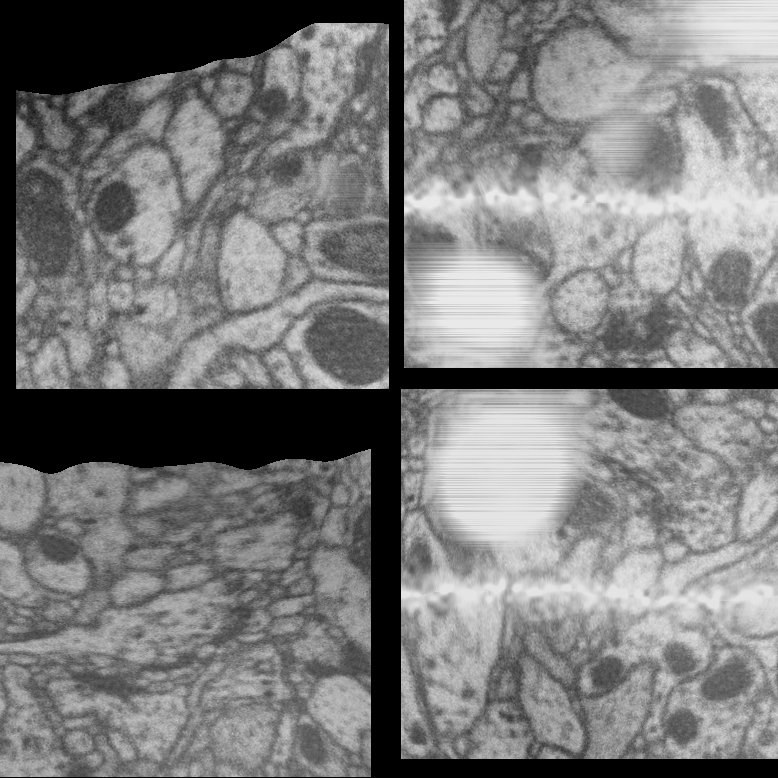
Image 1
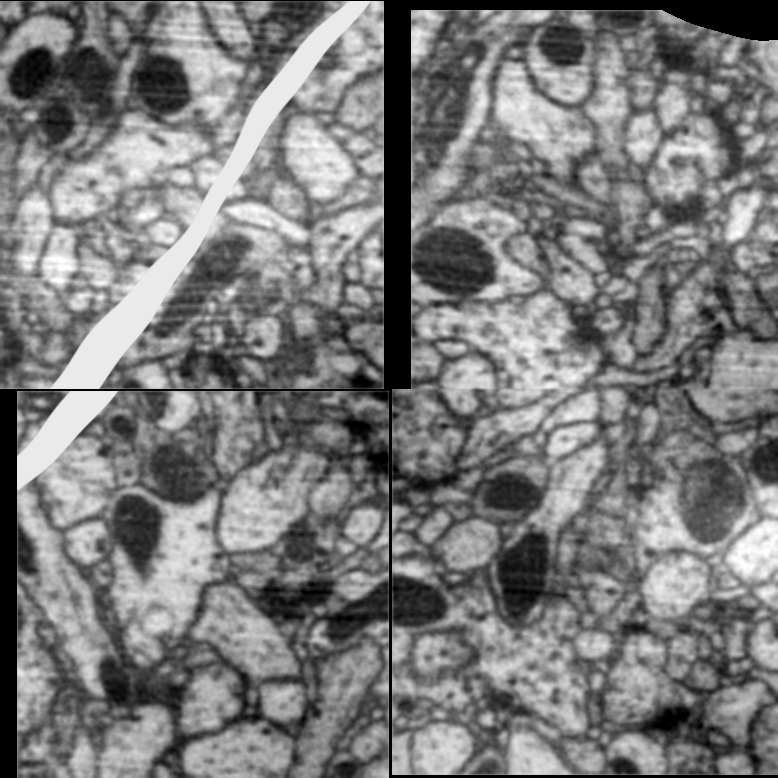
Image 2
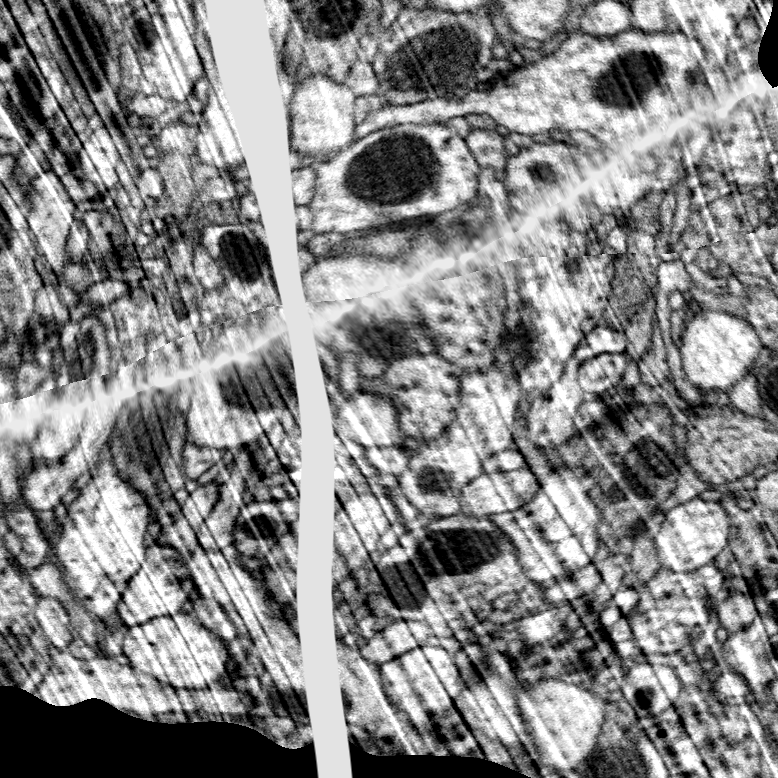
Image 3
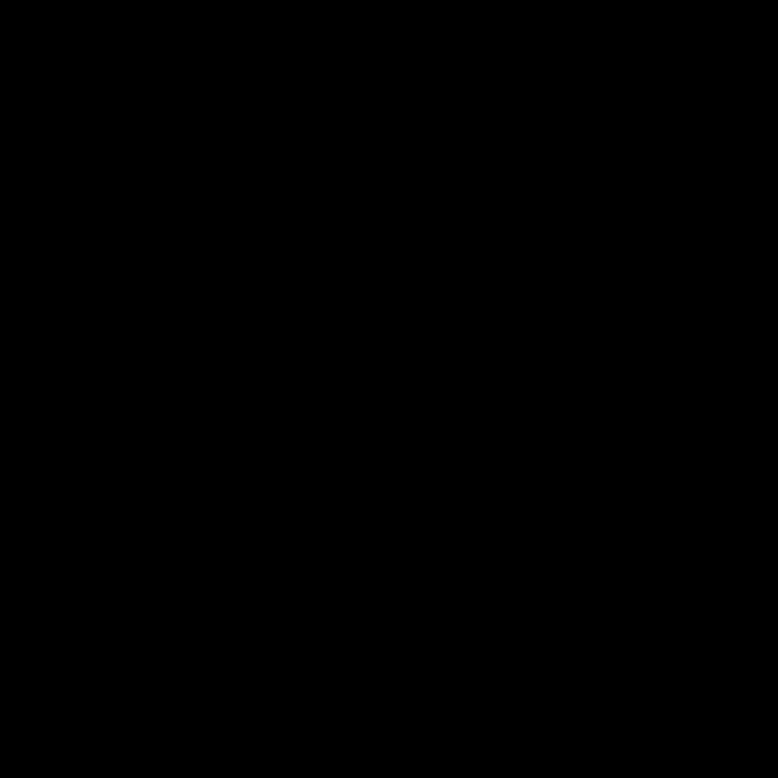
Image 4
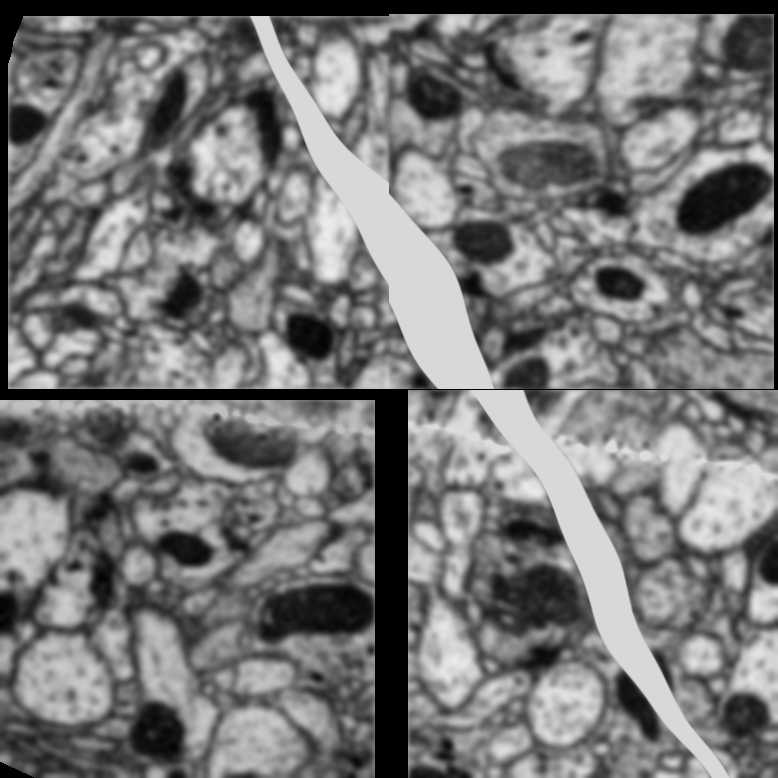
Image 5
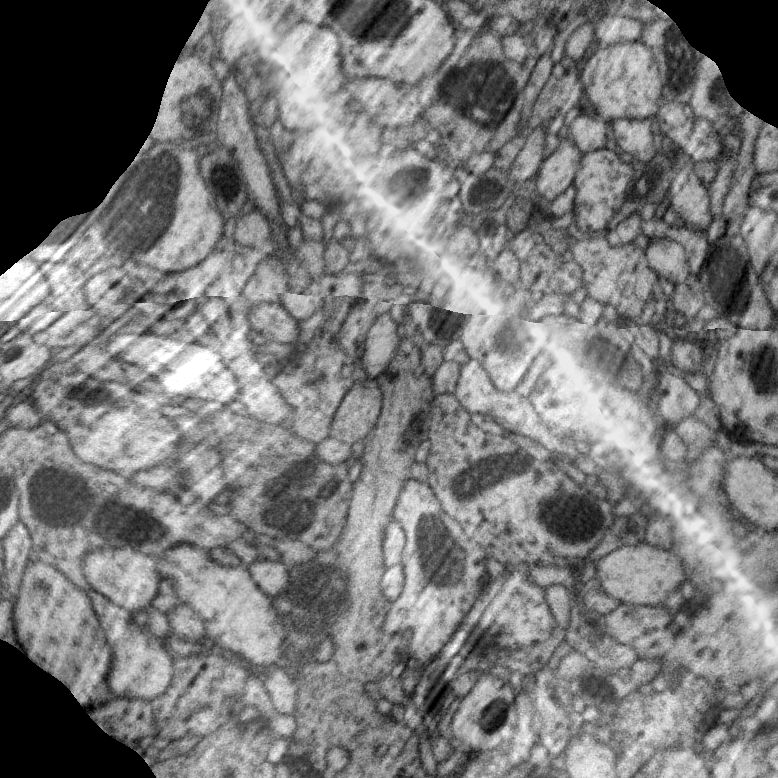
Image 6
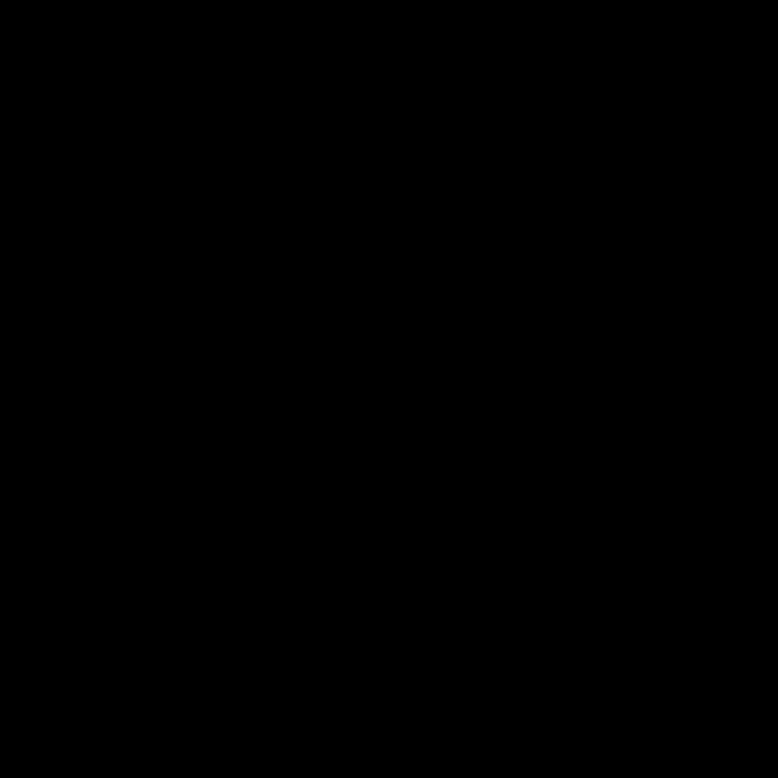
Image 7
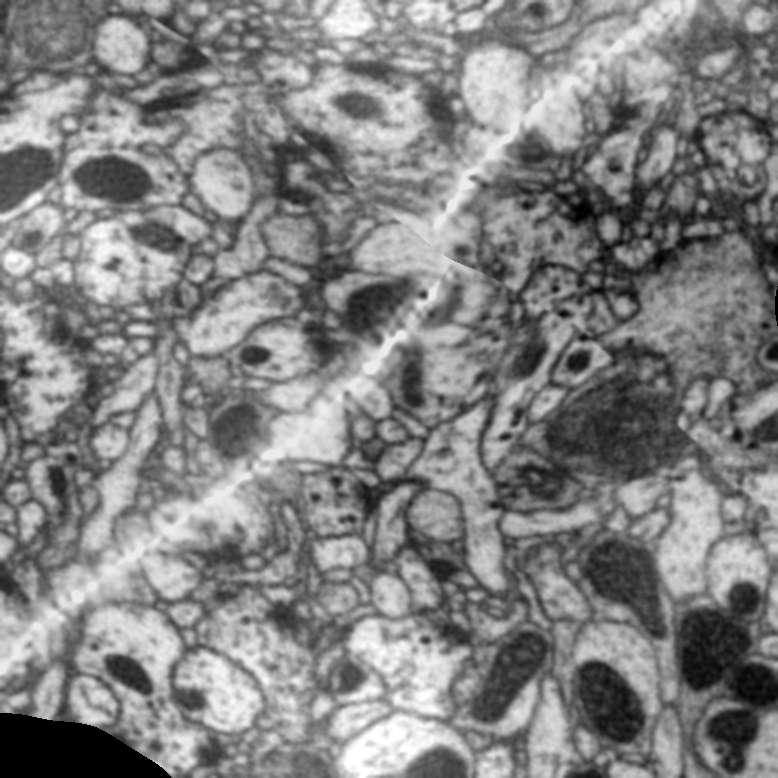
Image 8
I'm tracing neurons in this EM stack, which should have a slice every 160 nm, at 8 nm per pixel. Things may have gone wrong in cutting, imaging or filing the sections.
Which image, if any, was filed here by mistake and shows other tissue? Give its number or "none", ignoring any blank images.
none

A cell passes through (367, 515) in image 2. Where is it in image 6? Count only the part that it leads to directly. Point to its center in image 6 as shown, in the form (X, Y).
(474, 391)

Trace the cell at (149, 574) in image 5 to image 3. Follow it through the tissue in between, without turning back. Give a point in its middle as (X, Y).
(217, 532)

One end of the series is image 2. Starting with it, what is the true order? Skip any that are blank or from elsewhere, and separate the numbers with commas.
2, 1, 3, 5, 6, 8

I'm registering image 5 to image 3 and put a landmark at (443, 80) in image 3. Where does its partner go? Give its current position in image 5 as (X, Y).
(540, 189)

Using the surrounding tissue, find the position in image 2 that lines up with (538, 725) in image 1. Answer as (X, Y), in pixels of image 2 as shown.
(260, 673)

